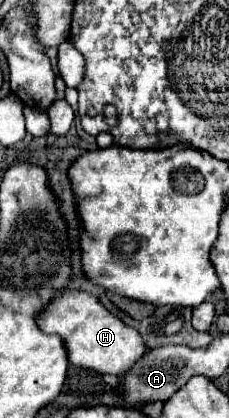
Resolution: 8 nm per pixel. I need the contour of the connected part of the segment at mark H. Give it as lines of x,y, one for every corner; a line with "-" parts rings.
67,289
67,293
65,291
59,293
51,301
51,305
41,313
39,325
45,333
57,333
63,339
63,343
67,345
69,361
73,365
83,369
93,369
101,375
111,373
123,377
145,355
147,349
137,329
125,325
97,297
85,291

